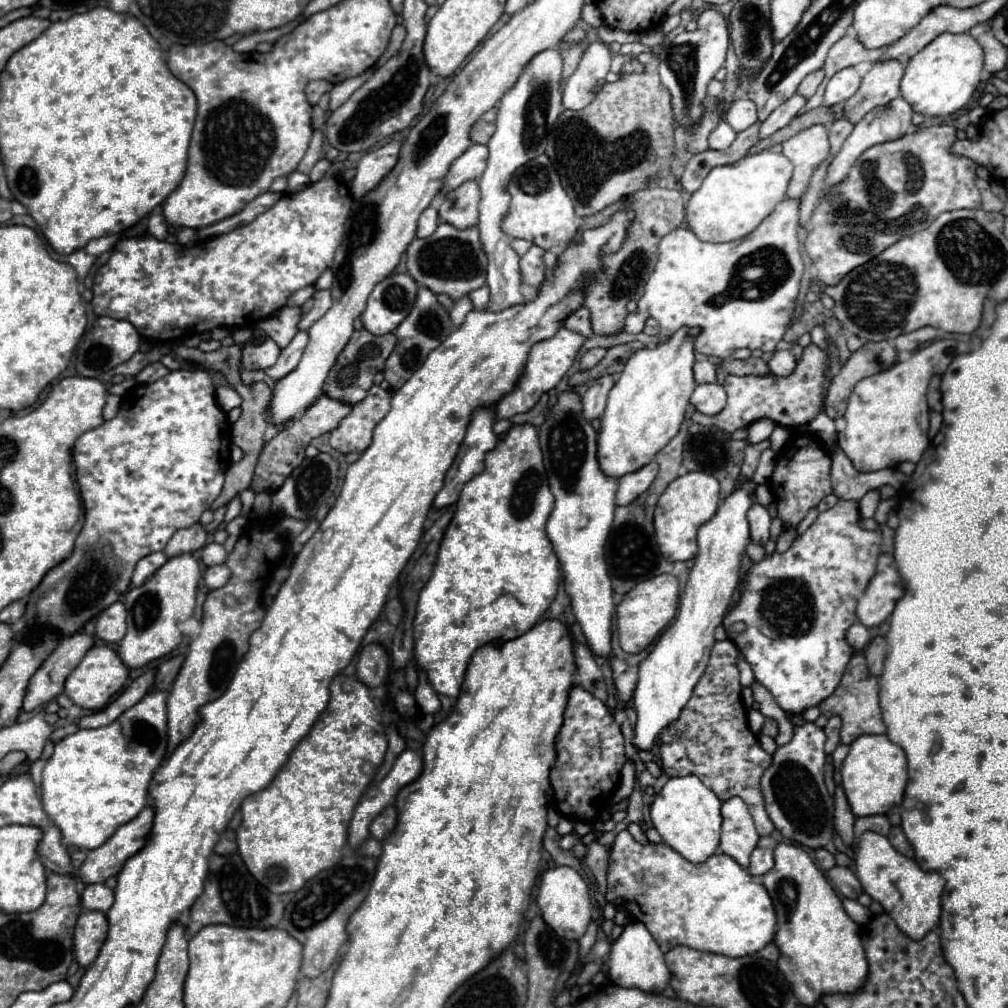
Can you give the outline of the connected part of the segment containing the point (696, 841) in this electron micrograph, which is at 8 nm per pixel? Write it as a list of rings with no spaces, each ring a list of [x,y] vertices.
[[[695,775],[671,777],[651,805],[651,821],[663,841],[691,863],[703,863],[719,847],[721,801]]]

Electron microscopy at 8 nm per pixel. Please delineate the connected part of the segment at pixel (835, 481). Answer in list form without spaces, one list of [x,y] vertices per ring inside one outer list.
[[[835,443],[831,449],[831,485],[833,493],[839,499],[861,499],[867,491],[883,485],[893,485],[895,489],[901,489],[907,483],[907,475],[899,469],[881,469],[875,473],[859,473],[849,457],[839,449]]]

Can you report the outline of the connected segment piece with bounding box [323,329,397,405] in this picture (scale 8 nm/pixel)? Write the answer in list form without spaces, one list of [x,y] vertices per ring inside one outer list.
[[[359,329],[359,331],[353,331],[349,343],[345,345],[345,349],[339,353],[325,385],[323,385],[323,393],[335,401],[347,401],[347,405],[355,405],[359,403],[367,391],[371,389],[373,385],[373,377],[377,371],[381,371],[385,367],[385,361],[389,357],[389,353],[393,351],[397,339],[393,333],[387,333],[387,335],[373,335],[373,333],[367,333],[367,329]]]

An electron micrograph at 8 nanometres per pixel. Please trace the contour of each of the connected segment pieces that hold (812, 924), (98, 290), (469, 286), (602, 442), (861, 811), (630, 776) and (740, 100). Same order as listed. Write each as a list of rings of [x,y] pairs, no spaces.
[[[777,843],[775,867],[767,871],[761,877],[761,881],[773,899],[777,921],[779,921],[775,943],[781,951],[781,957],[777,961],[777,967],[791,983],[793,993],[799,999],[799,1003],[813,1005],[815,1001],[819,1001],[823,993],[855,993],[857,989],[861,989],[865,975],[867,975],[867,959],[865,959],[865,951],[859,939],[859,927],[853,919],[849,919],[849,915],[843,909],[841,899],[837,897],[837,893],[833,891],[833,887],[829,885],[824,874],[817,869],[813,859],[797,845]]]
[[[323,177],[297,193],[287,193],[255,221],[193,247],[159,241],[151,235],[121,239],[109,261],[95,273],[93,313],[131,321],[141,337],[155,341],[181,339],[181,335],[203,333],[215,327],[253,327],[259,319],[285,307],[285,301],[297,289],[313,285],[319,275],[333,265],[333,255],[337,245],[341,245],[351,203],[349,187],[339,177]]]
[[[441,223],[431,237],[413,239],[407,253],[409,253],[409,259],[407,259],[409,275],[417,281],[419,287],[427,287],[433,293],[445,293],[453,301],[457,301],[469,291],[485,285],[487,255],[481,249],[479,233],[475,227],[461,231],[461,229],[455,229],[453,225]]]
[[[679,329],[669,341],[655,349],[641,349],[631,355],[619,381],[613,385],[597,433],[597,459],[607,477],[619,479],[647,465],[677,433],[685,417],[693,381],[693,337],[699,329]]]
[[[861,735],[851,743],[851,751],[841,765],[841,785],[845,789],[851,811],[857,817],[883,815],[893,805],[903,801],[907,783],[907,759],[899,745],[891,743],[887,735]]]
[[[627,763],[621,771],[621,783],[619,783],[619,789],[613,795],[613,803],[629,799],[629,795],[633,791],[633,785],[635,785],[635,769],[633,769],[633,763]]]
[[[737,97],[731,101],[731,105],[725,109],[723,119],[739,133],[751,127],[757,121],[757,109],[751,99],[747,97]]]

